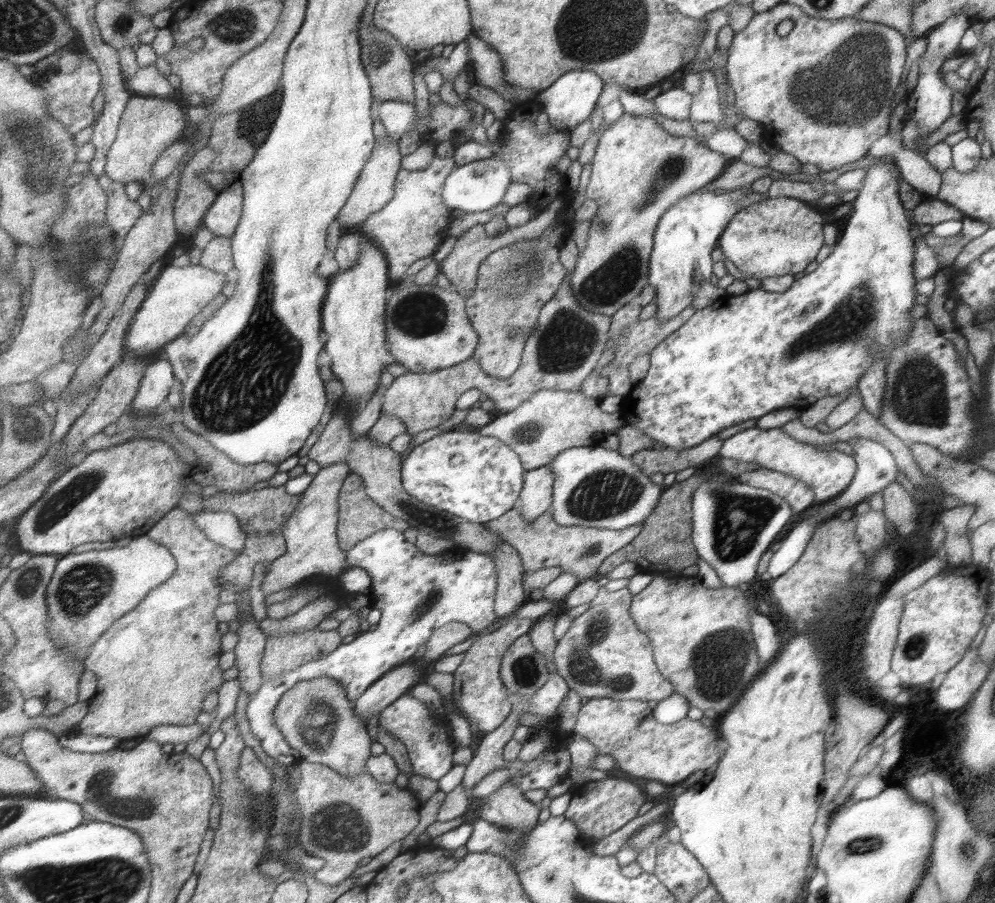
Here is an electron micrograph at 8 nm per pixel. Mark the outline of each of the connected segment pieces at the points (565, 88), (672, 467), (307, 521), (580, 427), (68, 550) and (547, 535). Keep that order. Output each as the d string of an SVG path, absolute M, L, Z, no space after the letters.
M573 70L567 76L561 76L551 88L543 90L535 100L543 106L543 110L551 116L551 124L559 130L575 130L581 122L585 122L595 108L599 108L599 98L603 96L607 84L603 76L591 70Z
M713 436L709 438L707 442L699 444L697 448L689 448L689 450L683 450L683 452L677 452L677 450L667 450L667 448L657 448L653 452L649 450L641 450L637 456L633 456L637 468L643 470L645 476L653 476L653 474L671 474L671 472L681 472L689 466L707 466L709 462L715 462L719 458L719 452L721 452L721 446L723 446L725 440L721 440L719 436Z
M337 464L329 468L321 468L321 472L315 476L317 480L309 486L309 490L303 494L303 502L297 508L293 520L285 528L285 538L289 544L287 556L281 556L275 560L267 572L267 578L263 582L263 592L267 596L289 590L295 584L307 582L309 578L329 576L329 578L341 578L343 566L347 562L347 554L341 548L339 538L339 526L341 526L341 490L347 482L347 478L353 474L349 464Z
M541 388L541 392L537 392L527 404L521 404L517 410L505 412L505 414L495 414L495 420L487 428L481 428L479 432L483 436L493 436L493 438L507 442L509 446L515 448L515 452L519 452L527 470L539 470L539 468L549 466L561 452L575 448L575 446L599 444L605 436L619 436L619 432L623 432L623 428L625 428L623 410L609 414L601 408L601 400L589 398L583 392L565 392L565 390L557 390L557 388Z
M133 438L121 446L109 446L107 450L93 452L79 460L67 474L63 474L45 496L21 516L17 524L17 536L23 552L35 556L67 556L73 554L77 546L89 542L109 542L119 538L139 538L149 534L169 512L173 512L179 502L185 498L185 478L191 482L191 476L185 476L185 470L177 458L179 454L161 440L141 440Z
M521 506L507 512L507 516L501 516L499 520L491 520L487 526L493 534L503 536L503 542L513 544L523 560L525 560L525 578L529 578L533 572L539 572L543 568L561 566L563 572L575 574L579 582L585 582L593 576L599 576L599 570L603 568L603 562L609 560L609 556L615 556L615 552L627 548L641 532L643 524L635 524L625 530L609 530L609 528L587 528L587 526L561 526L555 520L555 510L551 508L545 512L537 522L527 522L523 518Z

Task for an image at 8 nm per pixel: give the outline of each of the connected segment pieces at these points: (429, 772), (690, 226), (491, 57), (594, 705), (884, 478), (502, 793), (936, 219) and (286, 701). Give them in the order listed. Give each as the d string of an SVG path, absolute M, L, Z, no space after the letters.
M413 694L401 696L395 704L385 708L381 712L379 726L389 728L397 738L401 738L409 746L409 754L411 754L417 776L439 782L443 776L447 776L453 770L453 752L455 752L457 744L453 742L449 724L445 722L445 718L441 720L439 716L435 716L433 706L425 704L417 696L413 696Z
M703 188L693 194L679 198L659 220L653 238L653 252L649 264L649 286L655 288L657 318L669 320L679 316L685 308L691 308L691 298L695 296L693 274L701 274L701 280L713 274L711 250L717 248L721 232L727 228L735 212L733 196L713 194L713 188Z
M471 34L467 40L471 60L475 64L475 78L481 86L489 90L499 90L503 94L503 86L509 84L509 80L503 74L503 58L501 54L487 44L487 40Z
M591 698L579 708L575 718L577 724L573 734L591 740L595 746L599 746L603 756L611 754L617 760L617 766L633 778L663 784L683 784L683 780L687 780L695 770L707 770L719 762L719 756L715 754L719 732L715 726L709 728L699 720L689 718L683 718L677 724L659 724L655 720L653 704L637 700Z
M853 438L853 440L857 440L857 442L851 446L851 450L853 450L851 456L853 456L853 460L855 460L857 470L855 470L855 476L851 478L851 484L849 484L843 492L839 492L837 496L833 496L817 514L813 514L813 516L809 516L809 518L797 522L797 524L789 530L789 538L785 536L785 538L781 540L779 548L773 552L773 558L771 558L769 564L767 564L767 574L771 574L771 580L775 580L775 578L779 578L781 574L785 574L785 572L801 558L801 554L803 554L807 542L811 540L815 528L817 528L821 522L831 520L833 516L839 516L839 512L843 512L843 510L855 508L855 506L857 506L859 502L863 502L867 496L871 496L871 494L875 494L875 492L881 492L883 488L887 488L887 484L891 484L891 482L895 480L895 470L897 470L895 458L893 458L893 454L891 454L881 442L873 442L873 440L865 440L865 438Z
M507 780L505 786L501 786L487 800L487 804L481 806L483 820L491 820L493 824L503 824L503 828L511 826L511 830L519 830L519 826L531 830L531 826L539 824L539 812L541 806L527 800L525 792L511 780Z
M937 198L923 200L913 210L915 228L921 228L921 230L925 230L927 226L933 226L933 224L945 222L945 220L959 220L959 222L963 222L963 218L965 218L963 212L959 212L955 206L951 206L947 202L941 202Z
M333 676L303 680L291 688L275 710L275 724L281 728L287 742L303 754L301 762L331 766L333 770L339 770L339 774L355 778L365 772L367 762L371 760L373 738L367 720L357 712L349 686Z

